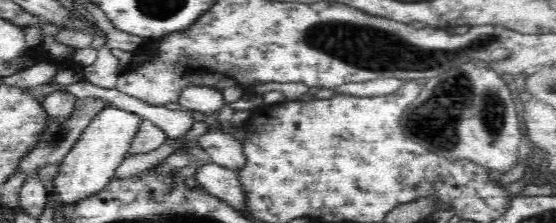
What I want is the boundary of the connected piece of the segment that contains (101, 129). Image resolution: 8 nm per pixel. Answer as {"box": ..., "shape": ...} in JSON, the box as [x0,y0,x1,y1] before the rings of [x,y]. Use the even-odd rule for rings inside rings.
{"box":[53,103,142,205],"shape":[[[106,103],[106,107],[94,117],[60,163],[58,175],[53,181],[58,201],[76,205],[78,201],[101,193],[113,180],[114,171],[127,157],[142,121],[140,116]]]}

